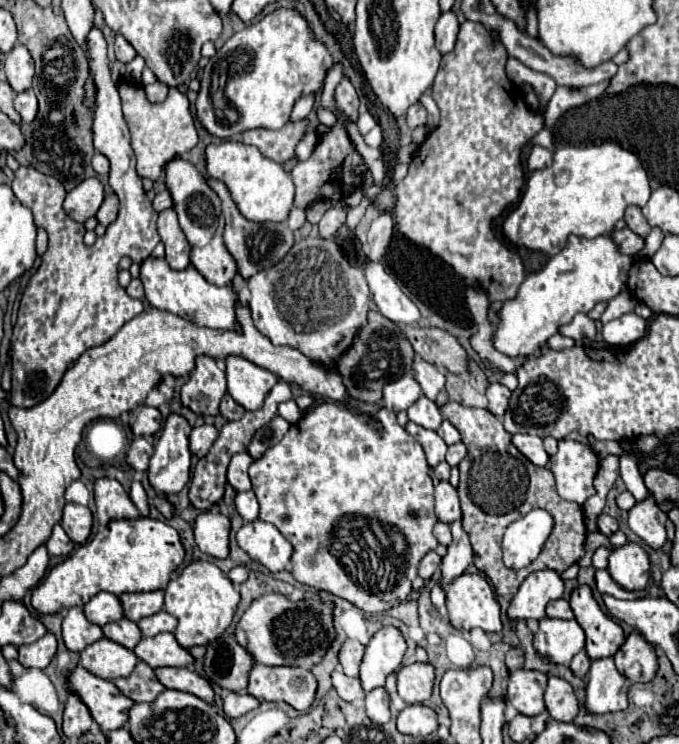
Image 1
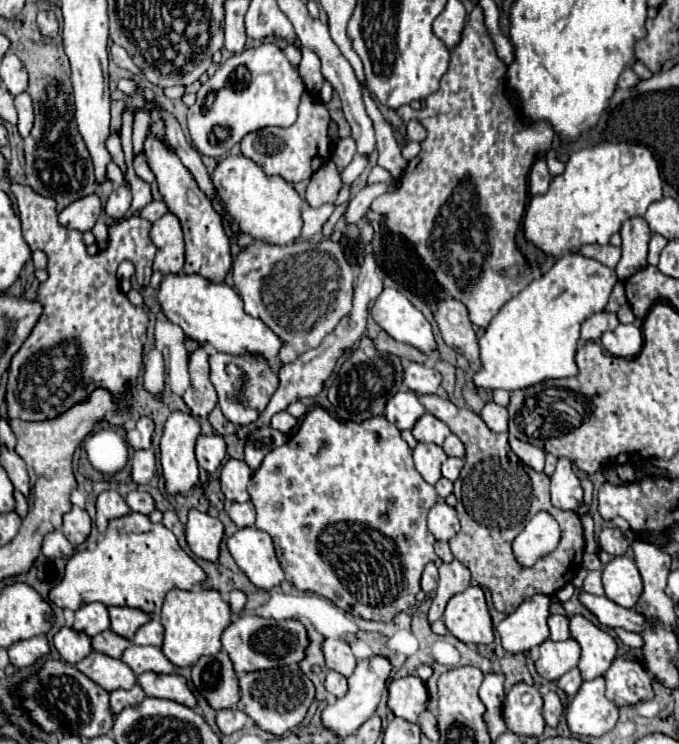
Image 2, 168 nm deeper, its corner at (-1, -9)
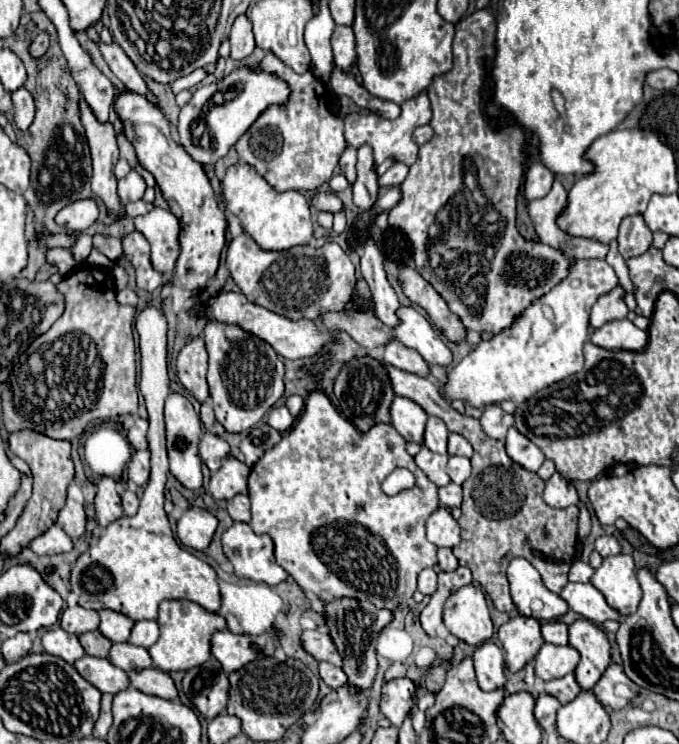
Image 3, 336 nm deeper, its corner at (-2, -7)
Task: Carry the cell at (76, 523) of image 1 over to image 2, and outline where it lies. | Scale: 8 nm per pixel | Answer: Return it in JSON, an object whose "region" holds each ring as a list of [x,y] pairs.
{"region":[[[71,507],[69,513],[63,515],[63,527],[61,533],[77,547],[81,543],[85,543],[85,539],[89,537],[91,531],[91,519],[87,515],[85,509],[81,507]]]}

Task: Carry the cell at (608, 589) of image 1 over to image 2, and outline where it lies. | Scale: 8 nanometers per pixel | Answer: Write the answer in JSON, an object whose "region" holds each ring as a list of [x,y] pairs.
{"region":[[[589,571],[583,583],[583,591],[591,595],[603,595],[603,583],[601,583],[601,573],[599,571]]]}

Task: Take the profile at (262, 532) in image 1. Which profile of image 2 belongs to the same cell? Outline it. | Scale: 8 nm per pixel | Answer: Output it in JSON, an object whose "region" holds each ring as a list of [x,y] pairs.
{"region":[[[245,527],[227,541],[227,547],[253,585],[265,591],[279,587],[283,581],[283,569],[277,561],[269,533],[259,531],[257,527]]]}

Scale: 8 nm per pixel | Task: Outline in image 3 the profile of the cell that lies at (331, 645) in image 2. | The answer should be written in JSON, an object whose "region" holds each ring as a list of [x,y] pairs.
{"region":[[[302,631],[302,637],[300,637],[300,645],[304,647],[306,653],[310,653],[316,661],[328,661],[336,667],[340,667],[342,659],[336,651],[336,645],[332,643],[330,635],[326,631]]]}

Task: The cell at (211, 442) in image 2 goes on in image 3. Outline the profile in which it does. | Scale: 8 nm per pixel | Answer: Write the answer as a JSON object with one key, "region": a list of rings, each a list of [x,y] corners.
{"region":[[[204,433],[200,439],[200,457],[208,465],[210,471],[218,471],[224,457],[228,457],[228,443],[212,433]]]}

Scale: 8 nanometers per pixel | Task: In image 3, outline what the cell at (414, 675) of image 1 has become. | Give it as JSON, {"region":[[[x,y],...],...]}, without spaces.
{"region":[[[406,677],[384,683],[380,711],[394,727],[400,727],[404,715],[408,715],[408,711],[414,707],[414,691],[416,691],[414,683]]]}

